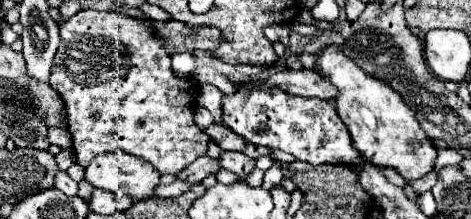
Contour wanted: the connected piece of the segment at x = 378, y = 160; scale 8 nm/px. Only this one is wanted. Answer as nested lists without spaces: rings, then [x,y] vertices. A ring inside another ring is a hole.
[[[327,47],[323,53],[319,53],[317,63],[319,73],[333,81],[333,85],[339,89],[339,97],[335,99],[337,113],[347,125],[353,145],[363,159],[377,167],[395,169],[405,181],[421,179],[435,169],[437,149],[433,147],[433,141],[421,129],[415,113],[387,83],[365,75],[355,63],[339,53],[339,47]]]

